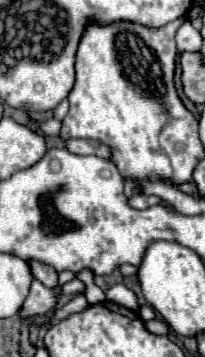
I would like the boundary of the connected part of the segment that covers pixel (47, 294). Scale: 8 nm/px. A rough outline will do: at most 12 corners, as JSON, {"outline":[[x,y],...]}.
{"outline":[[32,280],[22,316],[46,314],[54,308],[60,288],[44,288]]}

